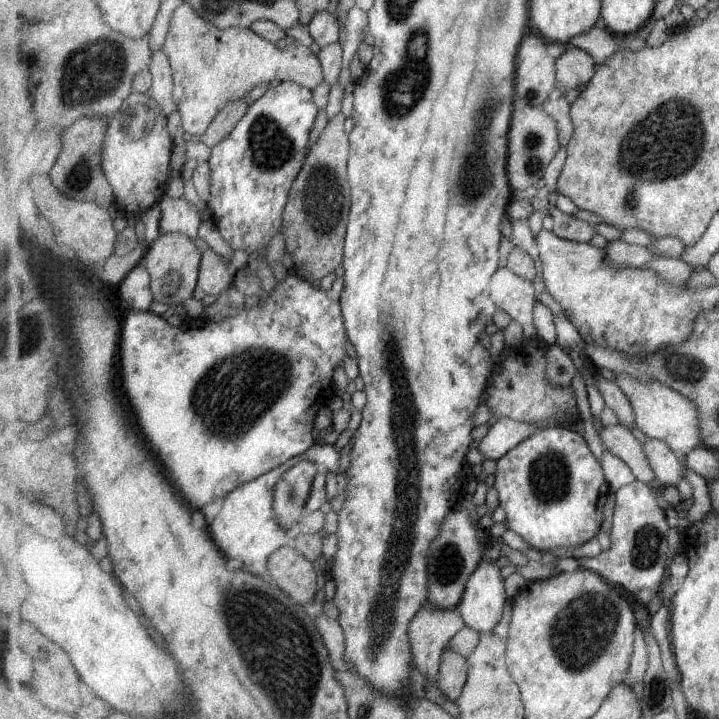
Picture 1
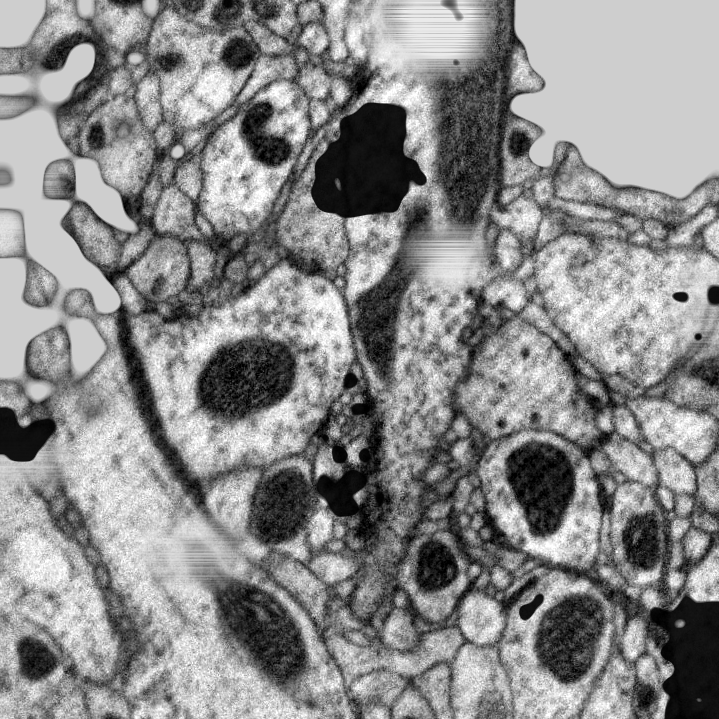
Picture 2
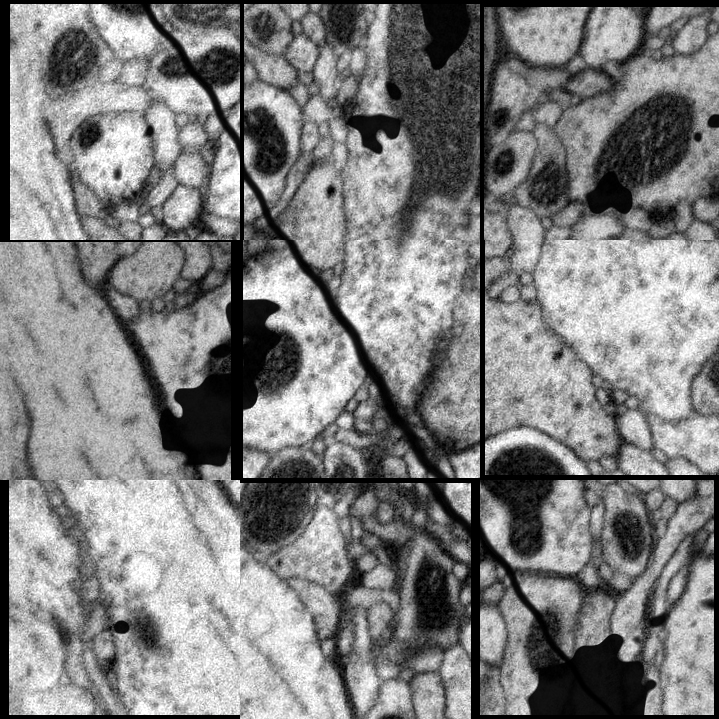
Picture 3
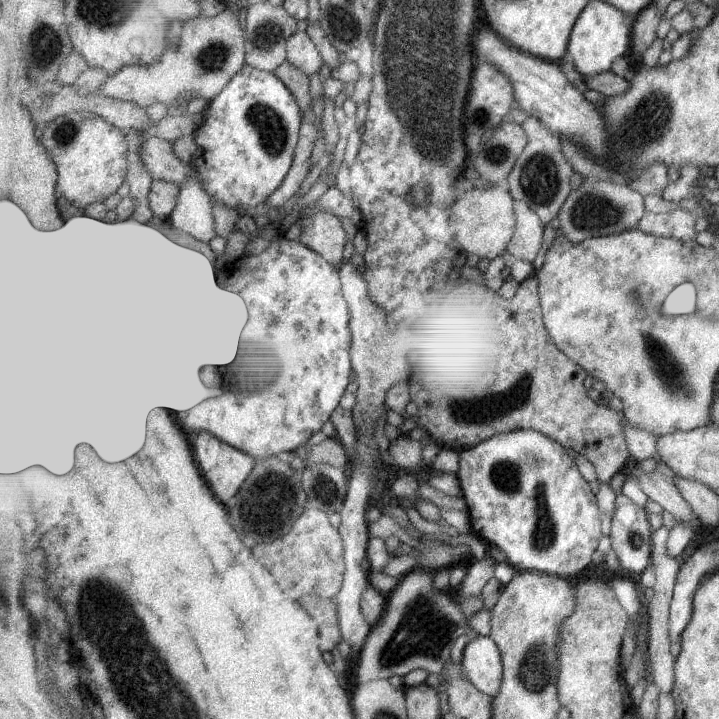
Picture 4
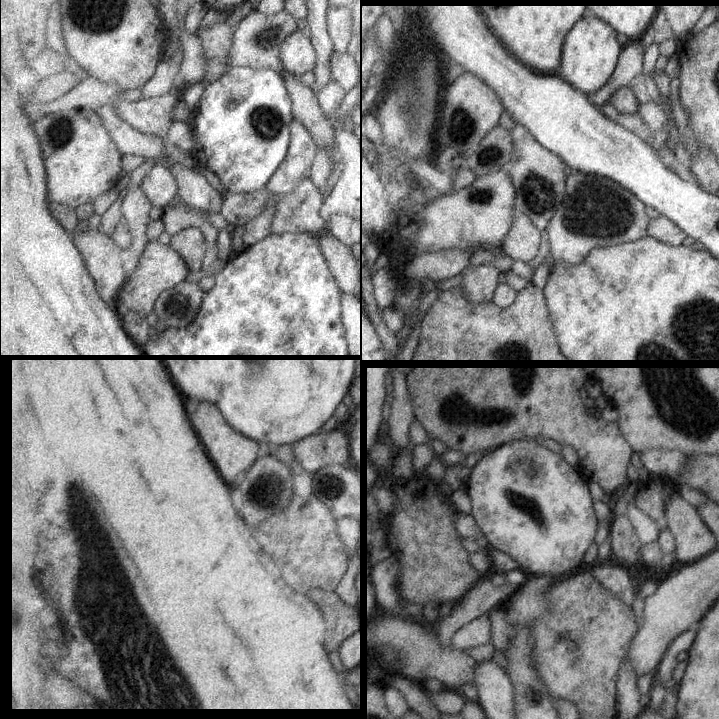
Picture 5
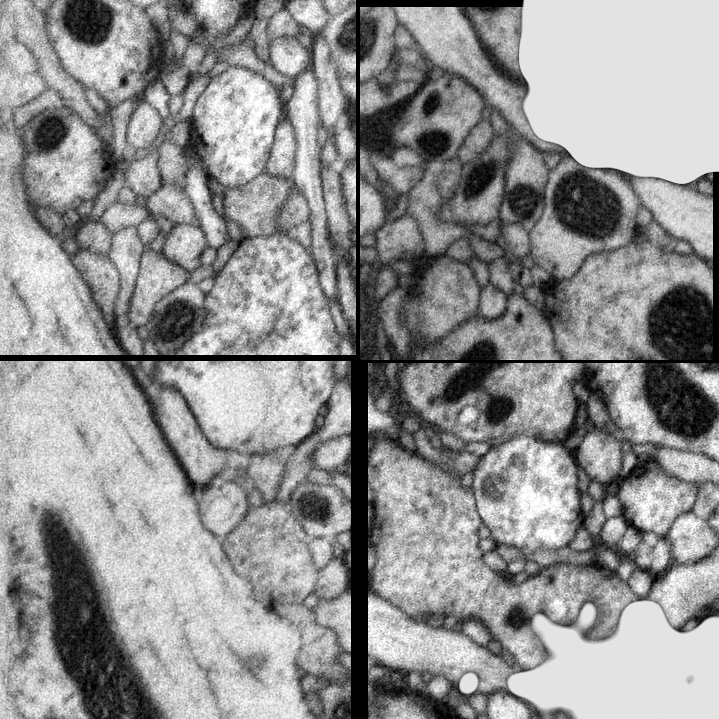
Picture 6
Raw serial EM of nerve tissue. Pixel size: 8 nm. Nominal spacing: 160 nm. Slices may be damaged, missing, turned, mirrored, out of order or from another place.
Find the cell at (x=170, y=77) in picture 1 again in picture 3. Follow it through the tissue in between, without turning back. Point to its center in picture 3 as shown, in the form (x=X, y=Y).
(x=162, y=120)

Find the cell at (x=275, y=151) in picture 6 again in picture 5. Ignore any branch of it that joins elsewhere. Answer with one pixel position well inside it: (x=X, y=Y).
(x=300, y=161)

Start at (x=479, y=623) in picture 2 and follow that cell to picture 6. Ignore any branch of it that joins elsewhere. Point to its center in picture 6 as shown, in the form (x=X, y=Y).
(x=508, y=716)

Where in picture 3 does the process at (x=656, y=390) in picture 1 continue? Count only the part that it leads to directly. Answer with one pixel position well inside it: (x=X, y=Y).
(x=708, y=440)

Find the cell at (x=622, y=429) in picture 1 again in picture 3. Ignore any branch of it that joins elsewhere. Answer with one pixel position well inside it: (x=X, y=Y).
(x=639, y=464)

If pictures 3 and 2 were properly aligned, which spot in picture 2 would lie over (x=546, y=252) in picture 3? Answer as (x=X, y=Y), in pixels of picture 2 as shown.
(x=547, y=253)

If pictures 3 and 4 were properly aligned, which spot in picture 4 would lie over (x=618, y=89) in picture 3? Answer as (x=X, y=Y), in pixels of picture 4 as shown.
(x=616, y=81)

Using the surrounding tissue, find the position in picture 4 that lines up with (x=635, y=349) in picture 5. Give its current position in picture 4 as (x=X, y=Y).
(x=633, y=344)

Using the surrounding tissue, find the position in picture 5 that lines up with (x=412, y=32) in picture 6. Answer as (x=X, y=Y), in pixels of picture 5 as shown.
(x=421, y=30)

